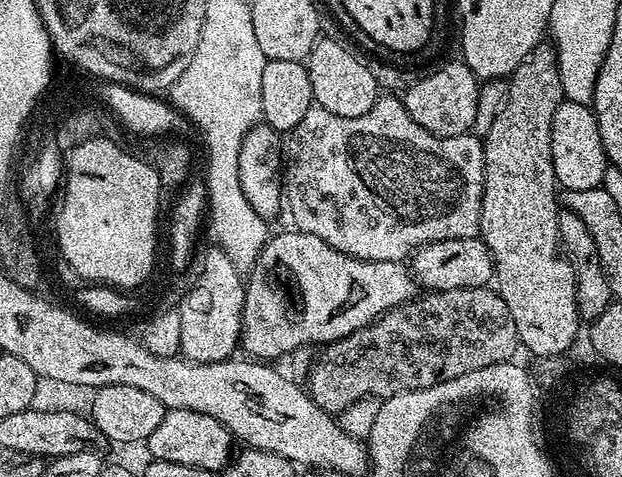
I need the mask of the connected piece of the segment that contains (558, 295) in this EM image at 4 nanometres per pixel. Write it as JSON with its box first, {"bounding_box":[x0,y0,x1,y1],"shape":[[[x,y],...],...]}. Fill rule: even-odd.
{"bounding_box":[478,43,580,359],"shape":[[[543,43],[537,45],[535,49],[529,53],[524,59],[524,63],[520,63],[520,67],[516,67],[516,71],[511,73],[509,78],[510,86],[508,87],[508,103],[504,103],[504,108],[500,110],[500,115],[492,123],[492,131],[488,131],[488,135],[484,138],[484,144],[482,150],[484,151],[484,187],[482,188],[482,206],[480,207],[480,227],[478,232],[482,238],[482,242],[488,247],[488,251],[492,255],[494,260],[494,275],[496,278],[496,292],[504,299],[504,303],[508,307],[508,311],[512,315],[512,319],[516,323],[516,331],[518,332],[518,340],[523,350],[527,349],[530,353],[535,353],[534,357],[541,359],[544,357],[561,357],[566,353],[565,349],[573,343],[578,337],[578,324],[580,324],[580,318],[578,315],[578,304],[576,303],[576,279],[574,278],[574,266],[570,264],[569,260],[565,256],[560,255],[560,242],[558,239],[558,215],[560,212],[560,186],[557,181],[554,180],[554,168],[552,167],[552,115],[556,115],[556,107],[560,107],[560,103],[564,100],[562,96],[562,83],[560,81],[560,67],[558,66],[558,54],[554,52],[553,44]]]}

